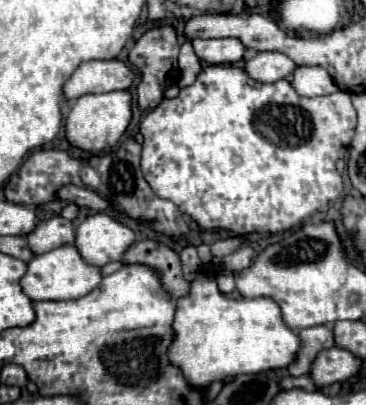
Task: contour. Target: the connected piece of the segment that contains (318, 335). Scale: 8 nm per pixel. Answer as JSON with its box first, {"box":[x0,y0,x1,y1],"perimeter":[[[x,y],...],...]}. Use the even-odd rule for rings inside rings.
{"box":[288,325,336,377],"perimeter":[[[318,325],[318,327],[302,329],[300,337],[302,337],[302,349],[300,349],[294,365],[288,367],[292,377],[300,377],[300,375],[310,373],[310,367],[312,367],[314,359],[318,357],[318,353],[322,349],[330,349],[336,345],[330,325]]]}

